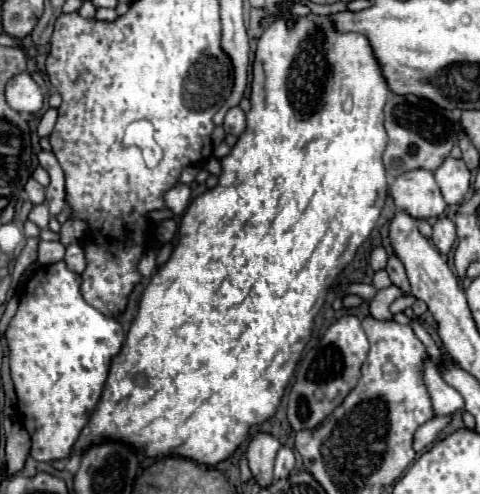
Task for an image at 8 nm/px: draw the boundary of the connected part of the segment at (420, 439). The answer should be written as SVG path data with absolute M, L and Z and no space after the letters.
M436 416L430 420L430 422L426 422L424 426L420 426L418 430L416 430L416 434L414 434L414 450L416 453L419 453L420 450L424 450L424 448L428 448L436 438L438 438L438 434L446 428L447 424L452 420L451 416Z

